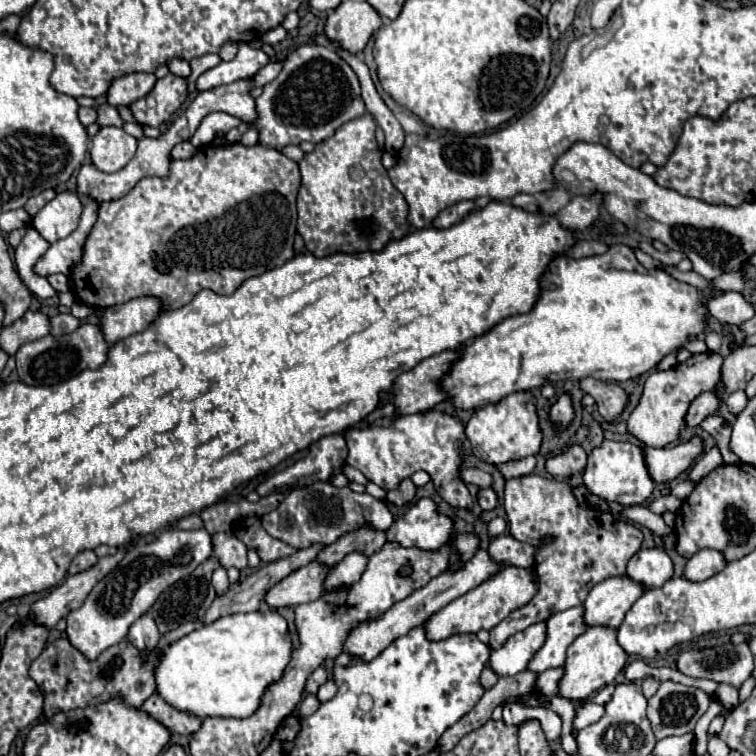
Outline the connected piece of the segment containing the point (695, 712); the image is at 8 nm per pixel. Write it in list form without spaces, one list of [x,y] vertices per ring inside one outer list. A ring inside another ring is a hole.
[[[661,682],[659,690],[647,700],[647,718],[657,740],[693,732],[697,720],[709,708],[709,694],[677,682]]]

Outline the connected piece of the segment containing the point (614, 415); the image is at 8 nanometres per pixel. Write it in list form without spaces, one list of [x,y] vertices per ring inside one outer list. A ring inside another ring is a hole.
[[[583,378],[579,384],[581,384],[581,390],[585,394],[591,394],[595,398],[597,410],[605,422],[617,422],[619,420],[619,414],[625,410],[627,400],[629,400],[625,390],[619,384],[601,382],[597,378]]]

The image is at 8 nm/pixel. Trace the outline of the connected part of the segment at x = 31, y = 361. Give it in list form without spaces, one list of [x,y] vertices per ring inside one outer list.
[[[81,324],[71,334],[63,334],[63,336],[51,336],[49,334],[41,340],[23,344],[15,354],[17,374],[19,374],[19,380],[29,384],[29,386],[59,384],[59,382],[65,382],[65,380],[79,374],[79,354],[81,354],[81,370],[97,368],[97,366],[105,364],[109,348],[111,346],[105,342],[99,324]]]

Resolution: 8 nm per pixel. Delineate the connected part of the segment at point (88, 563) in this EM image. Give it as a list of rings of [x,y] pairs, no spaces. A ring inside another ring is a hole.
[[[83,550],[83,552],[79,552],[79,554],[73,558],[73,562],[71,562],[71,566],[69,566],[69,574],[77,574],[77,572],[83,572],[83,570],[89,570],[89,568],[95,566],[95,564],[97,564],[95,552],[93,552],[93,550]]]

